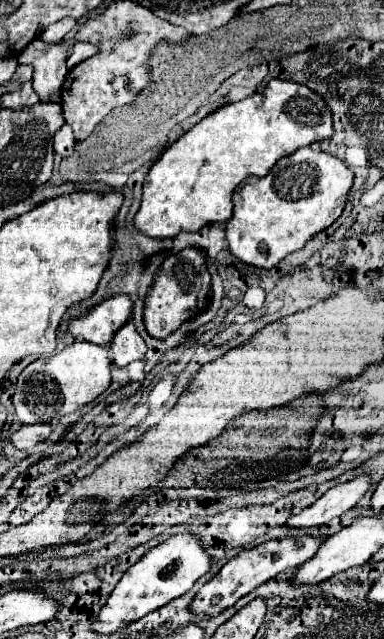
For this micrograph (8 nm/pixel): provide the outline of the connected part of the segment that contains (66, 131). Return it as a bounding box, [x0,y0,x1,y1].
[53,124,77,156]

